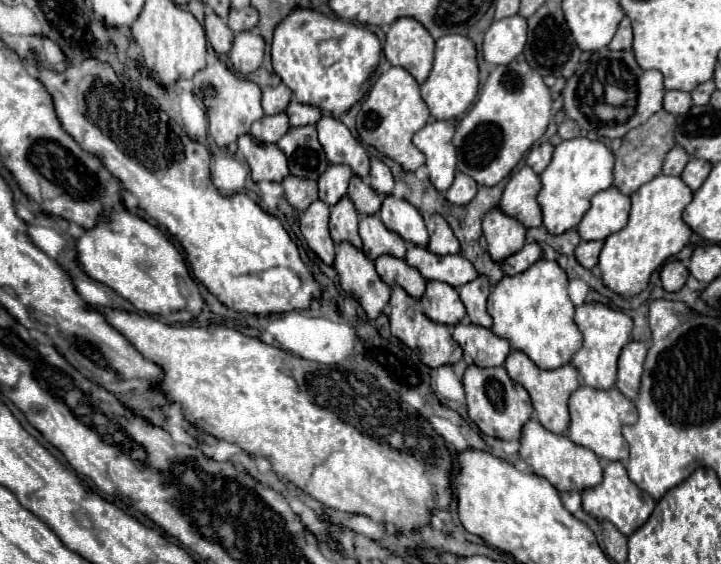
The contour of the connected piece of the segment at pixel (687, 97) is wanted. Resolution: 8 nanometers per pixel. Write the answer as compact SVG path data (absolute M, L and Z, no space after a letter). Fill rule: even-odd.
M669 90L669 92L665 94L665 100L663 100L663 110L667 110L667 112L669 112L669 114L673 114L673 116L687 114L691 106L693 106L693 100L691 100L691 94L689 94L689 92Z

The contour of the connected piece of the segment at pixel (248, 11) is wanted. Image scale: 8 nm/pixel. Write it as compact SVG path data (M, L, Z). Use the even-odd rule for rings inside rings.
M247 6L247 8L241 8L241 10L231 10L229 12L229 18L227 18L227 26L239 34L239 32L247 32L247 30L253 30L259 22L259 14L253 6Z

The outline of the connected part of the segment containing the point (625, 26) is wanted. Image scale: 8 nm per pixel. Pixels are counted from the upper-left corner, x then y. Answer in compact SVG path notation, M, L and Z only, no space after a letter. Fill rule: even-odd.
M627 18L621 20L617 34L613 36L613 40L609 42L611 50L631 50L631 42L633 42L633 32L631 32L631 24Z

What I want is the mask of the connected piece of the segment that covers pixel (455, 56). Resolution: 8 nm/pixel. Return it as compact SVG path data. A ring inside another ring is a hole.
M443 36L437 40L435 64L429 78L421 84L421 96L435 120L455 120L463 114L475 100L479 86L477 50L475 44L465 36Z

